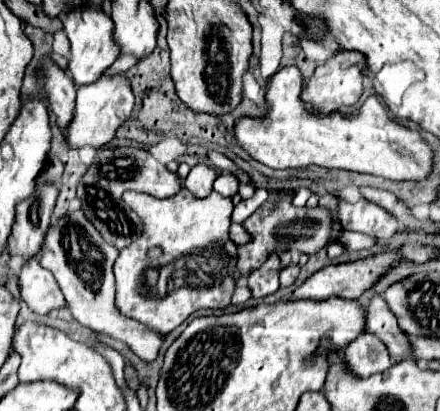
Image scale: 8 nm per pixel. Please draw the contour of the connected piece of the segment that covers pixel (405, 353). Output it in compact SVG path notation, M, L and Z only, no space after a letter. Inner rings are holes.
M372 293L372 297L368 299L364 319L366 319L366 331L378 335L378 339L388 347L392 359L400 361L412 357L410 335L398 327L394 313L378 293Z

